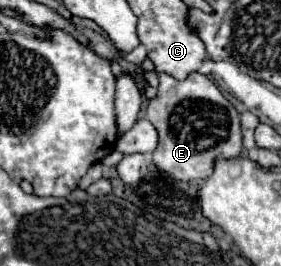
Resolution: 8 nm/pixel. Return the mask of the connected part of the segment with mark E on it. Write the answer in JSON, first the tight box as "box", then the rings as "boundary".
{"box":[147,72,243,180],"boundary":[[[191,72],[185,80],[175,80],[169,74],[159,74],[159,86],[157,86],[157,96],[149,100],[147,106],[147,118],[149,122],[157,128],[159,132],[159,146],[153,152],[153,162],[159,170],[165,174],[177,178],[177,180],[203,180],[213,174],[213,164],[217,158],[235,158],[243,152],[243,142],[241,142],[241,122],[239,122],[239,112],[235,106],[221,94],[221,90],[203,74]]]}

